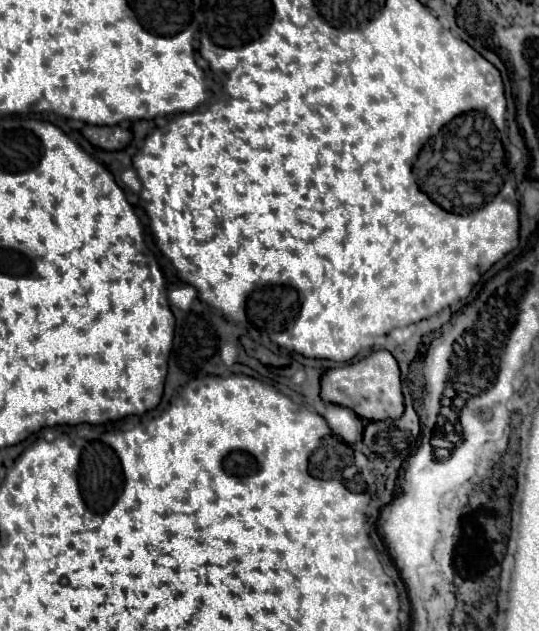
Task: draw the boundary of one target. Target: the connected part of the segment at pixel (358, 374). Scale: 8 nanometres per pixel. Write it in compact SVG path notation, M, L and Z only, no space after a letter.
M378 350L354 364L328 370L322 378L322 400L352 408L366 420L400 418L404 414L404 396L398 360L388 350Z

